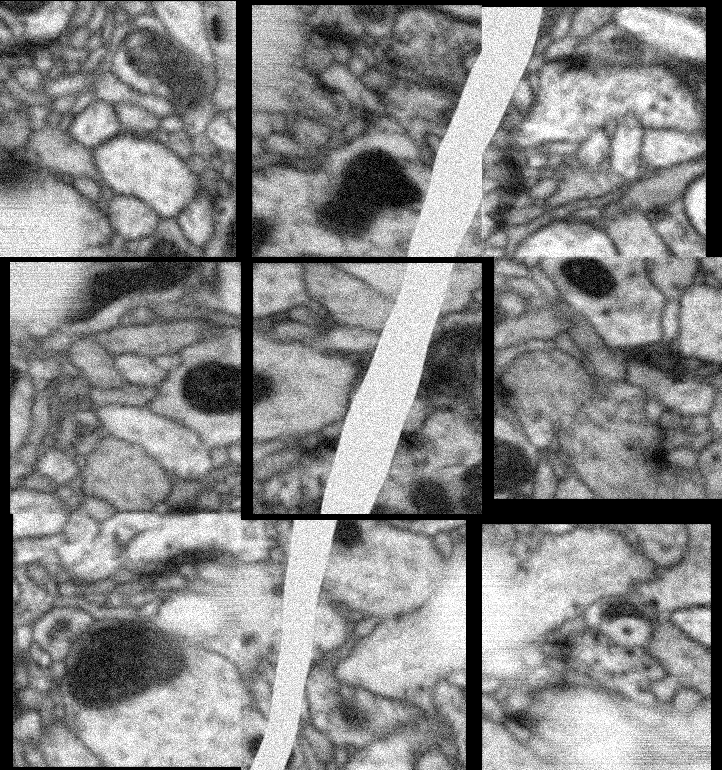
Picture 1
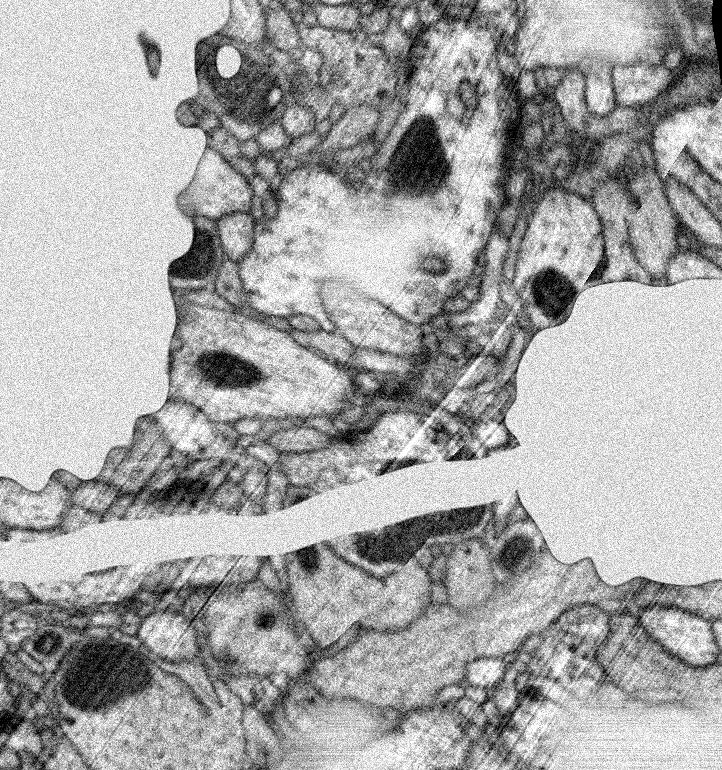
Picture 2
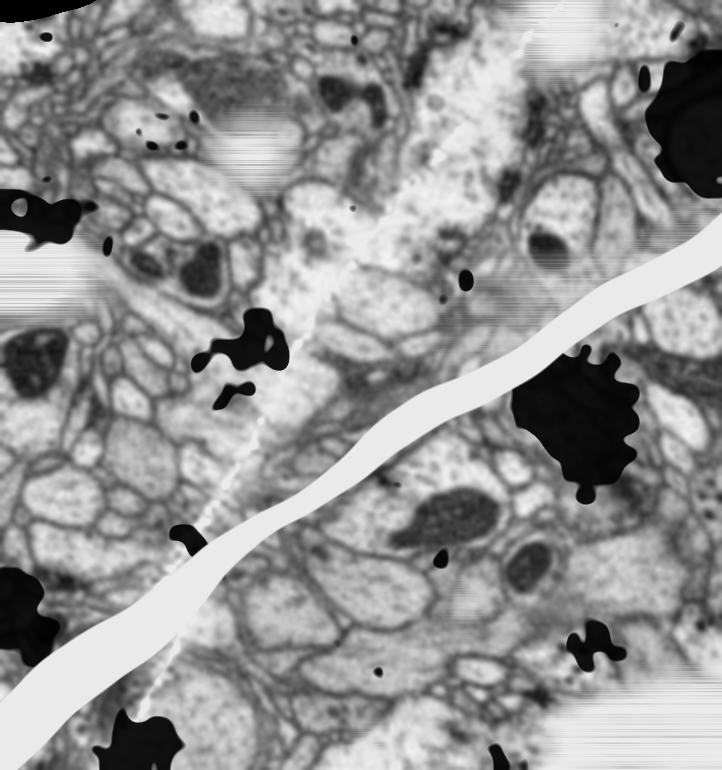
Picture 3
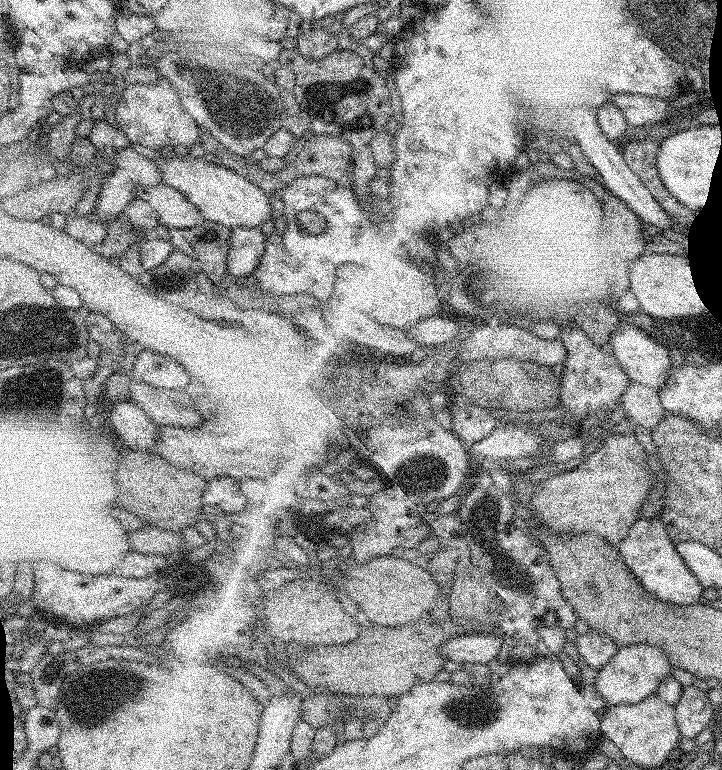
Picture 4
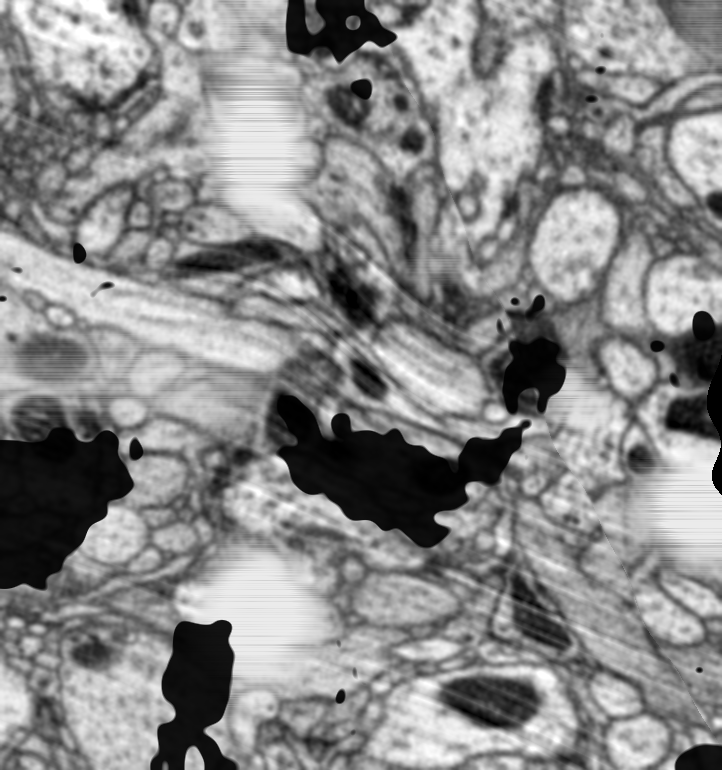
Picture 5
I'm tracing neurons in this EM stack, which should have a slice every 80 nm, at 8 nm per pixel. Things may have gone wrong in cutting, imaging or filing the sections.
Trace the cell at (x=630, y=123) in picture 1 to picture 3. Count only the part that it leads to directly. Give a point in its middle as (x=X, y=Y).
(x=623, y=88)

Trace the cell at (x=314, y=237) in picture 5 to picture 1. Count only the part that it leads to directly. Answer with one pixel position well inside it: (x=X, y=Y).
(x=147, y=168)

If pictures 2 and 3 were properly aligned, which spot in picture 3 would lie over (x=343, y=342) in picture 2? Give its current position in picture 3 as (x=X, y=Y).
(x=355, y=337)

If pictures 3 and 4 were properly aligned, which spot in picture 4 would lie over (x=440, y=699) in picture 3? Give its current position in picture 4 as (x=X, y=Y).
(x=451, y=687)

